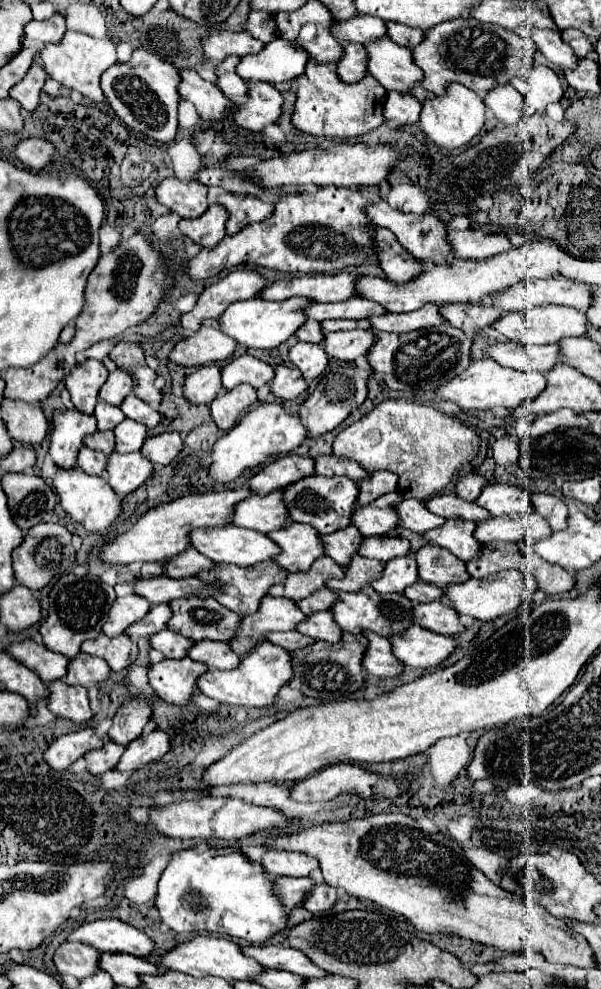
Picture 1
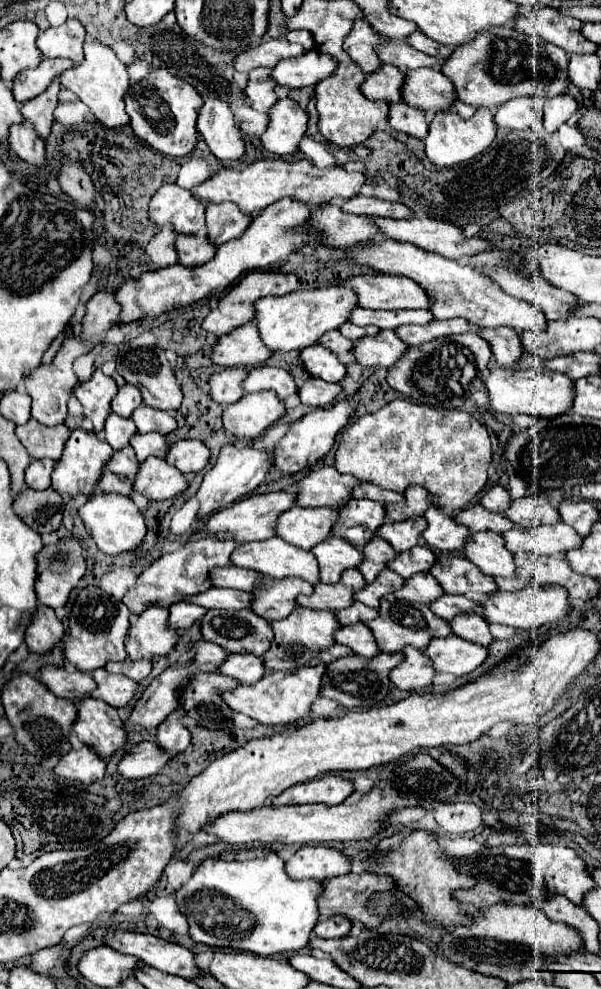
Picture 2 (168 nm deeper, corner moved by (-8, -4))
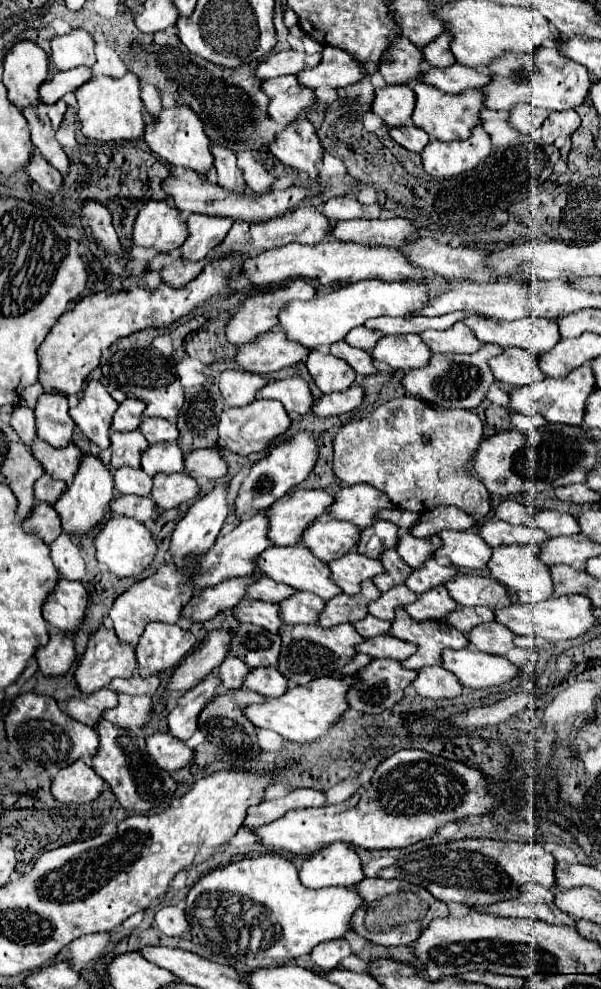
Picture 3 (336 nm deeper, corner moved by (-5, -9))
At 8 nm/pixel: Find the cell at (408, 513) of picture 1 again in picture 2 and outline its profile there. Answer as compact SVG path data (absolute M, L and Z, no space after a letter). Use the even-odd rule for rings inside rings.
M429 508L425 512L425 518L427 518L429 526L427 526L423 538L433 548L439 548L445 552L457 552L457 550L463 550L463 546L471 538L471 532L463 524L457 524L443 510Z

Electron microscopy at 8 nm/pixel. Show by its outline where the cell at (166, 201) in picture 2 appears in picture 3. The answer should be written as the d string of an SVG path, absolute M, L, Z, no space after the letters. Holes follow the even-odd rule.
M148 201L134 223L134 245L172 253L186 241L186 217L168 201Z

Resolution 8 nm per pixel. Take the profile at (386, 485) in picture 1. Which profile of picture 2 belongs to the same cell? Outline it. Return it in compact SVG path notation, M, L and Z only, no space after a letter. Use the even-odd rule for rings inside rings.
M409 486L409 490L405 492L405 502L401 506L395 506L393 510L387 508L387 522L403 522L409 518L419 518L431 506L435 506L433 496L423 486Z

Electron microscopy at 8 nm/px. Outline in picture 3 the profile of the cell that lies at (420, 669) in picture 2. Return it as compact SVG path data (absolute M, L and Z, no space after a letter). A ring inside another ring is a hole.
M442 665L422 667L412 687L420 697L428 697L428 699L446 699L462 693L462 685L458 683L458 679Z

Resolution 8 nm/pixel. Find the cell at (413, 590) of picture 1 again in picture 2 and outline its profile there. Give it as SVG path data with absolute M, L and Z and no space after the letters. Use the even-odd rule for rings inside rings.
M443 594L437 602L431 604L431 610L445 618L445 620L451 620L459 614L469 614L473 610L477 610L477 604L465 596L451 596L451 594Z

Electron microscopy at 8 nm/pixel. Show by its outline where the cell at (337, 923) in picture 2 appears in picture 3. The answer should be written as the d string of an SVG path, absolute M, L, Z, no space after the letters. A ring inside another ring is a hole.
M344 937L326 941L326 943L318 943L318 947L312 949L312 961L322 971L334 969L340 963L340 959L344 959L348 955L350 955L350 945Z

